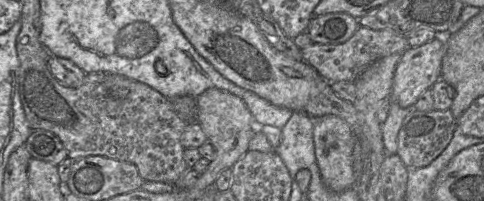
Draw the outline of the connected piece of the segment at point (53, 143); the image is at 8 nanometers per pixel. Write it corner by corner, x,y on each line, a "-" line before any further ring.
44,129
32,130
25,145
33,158
56,166
67,157
67,151
60,139
54,133

